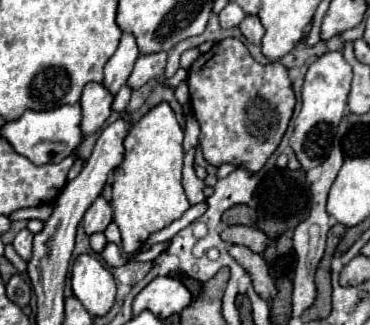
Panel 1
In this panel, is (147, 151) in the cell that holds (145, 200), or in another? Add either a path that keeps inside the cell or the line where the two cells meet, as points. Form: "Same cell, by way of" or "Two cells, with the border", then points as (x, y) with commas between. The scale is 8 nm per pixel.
Same cell, by way of (147, 200), (147, 188)

